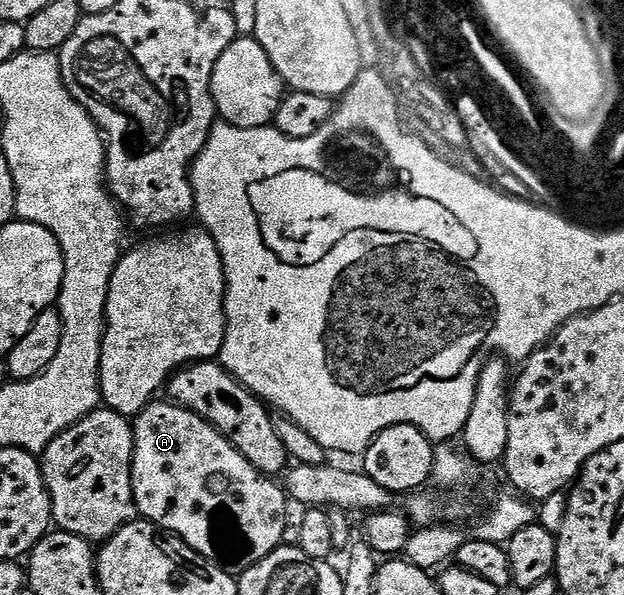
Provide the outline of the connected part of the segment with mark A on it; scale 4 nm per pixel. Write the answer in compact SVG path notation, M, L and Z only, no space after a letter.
M153 400L152 404L146 406L134 419L136 446L132 452L132 490L134 491L139 516L145 521L152 521L160 529L178 535L194 551L198 551L206 559L210 559L218 565L225 566L229 573L233 575L245 573L250 567L254 567L262 559L266 559L266 555L270 555L275 549L281 548L284 540L284 528L286 527L288 497L277 482L276 485L272 482L275 480L269 474L258 472L205 417L199 417L193 409L185 409L183 405L177 405L171 400L160 400Z

